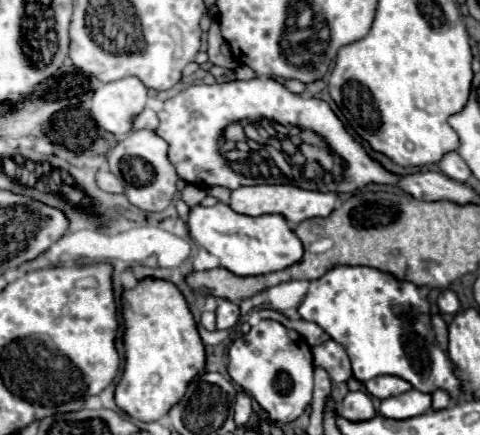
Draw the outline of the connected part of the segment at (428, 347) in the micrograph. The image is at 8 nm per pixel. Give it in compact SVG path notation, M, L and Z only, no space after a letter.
M335 267L309 283L299 313L345 347L357 381L397 375L423 393L431 395L443 389L453 399L463 397L455 365L435 341L429 301L421 297L417 285L371 267Z

